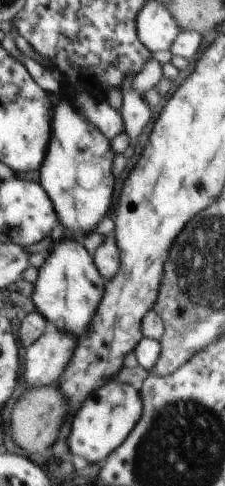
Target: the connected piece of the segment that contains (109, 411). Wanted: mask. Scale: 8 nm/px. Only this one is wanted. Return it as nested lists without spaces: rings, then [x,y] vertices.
[[[110,380],[85,399],[83,407],[71,419],[71,429],[66,437],[70,457],[77,455],[89,463],[101,464],[108,455],[127,439],[143,413],[139,390],[127,383]]]

